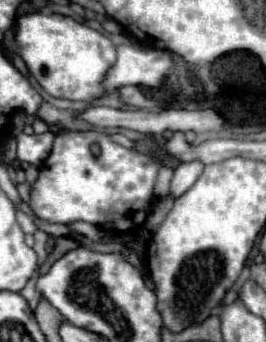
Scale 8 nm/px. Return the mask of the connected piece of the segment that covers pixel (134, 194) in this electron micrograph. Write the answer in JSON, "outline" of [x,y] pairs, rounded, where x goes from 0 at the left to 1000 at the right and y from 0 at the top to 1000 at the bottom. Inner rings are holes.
{"outline":[[[368,380],[211,392],[203,433],[113,550],[113,608],[143,643],[188,655],[271,655],[293,643],[398,673],[474,678],[526,661],[579,585],[579,526],[602,480],[586,462],[474,439]]]}

